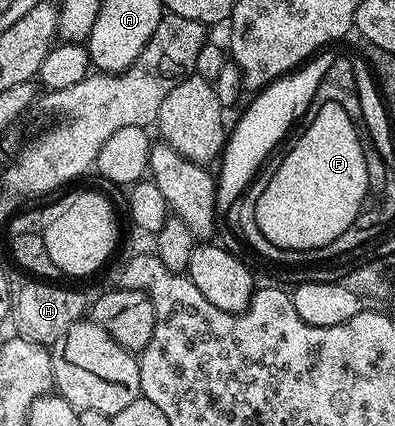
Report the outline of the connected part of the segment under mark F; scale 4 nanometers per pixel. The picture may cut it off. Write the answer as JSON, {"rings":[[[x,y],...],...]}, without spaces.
{"rings":[[[332,109],[319,113],[317,127],[307,125],[304,132],[296,139],[295,146],[284,152],[277,175],[269,179],[269,187],[253,203],[261,235],[284,251],[323,251],[364,211],[363,200],[369,196],[361,139],[353,136],[344,113]]]}

